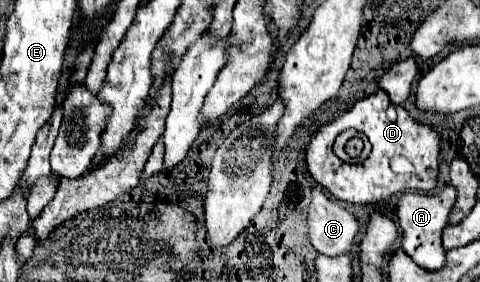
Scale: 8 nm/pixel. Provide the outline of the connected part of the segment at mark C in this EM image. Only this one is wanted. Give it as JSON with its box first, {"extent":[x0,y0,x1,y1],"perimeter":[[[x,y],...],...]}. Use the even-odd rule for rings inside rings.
{"extent":[309,190,359,256],"perimeter":[[[311,190],[311,204],[309,204],[309,242],[319,254],[325,256],[339,256],[349,252],[357,232],[359,222],[353,214],[341,208],[337,202],[329,200],[321,190]]]}

